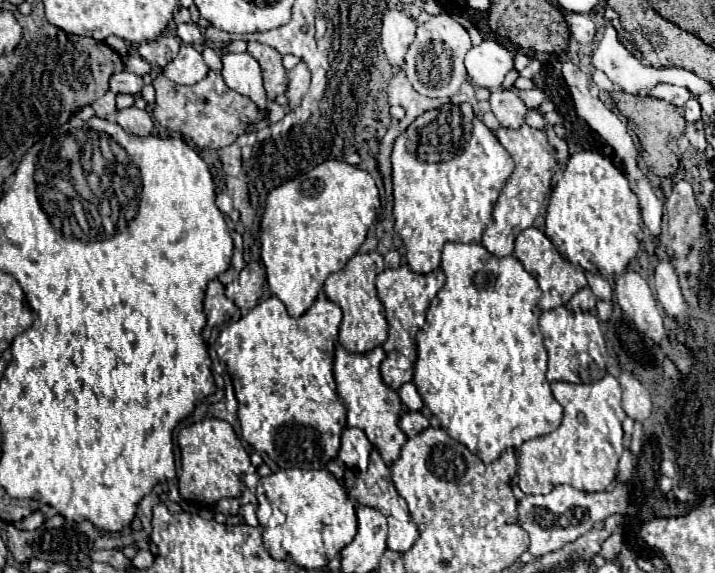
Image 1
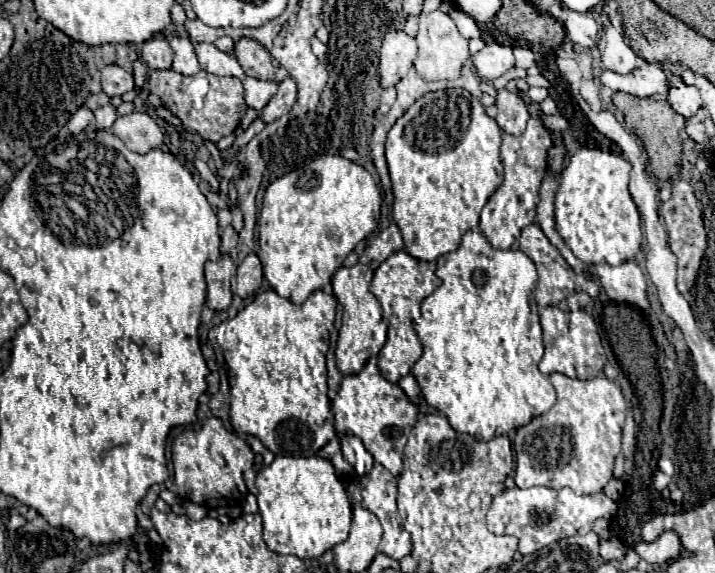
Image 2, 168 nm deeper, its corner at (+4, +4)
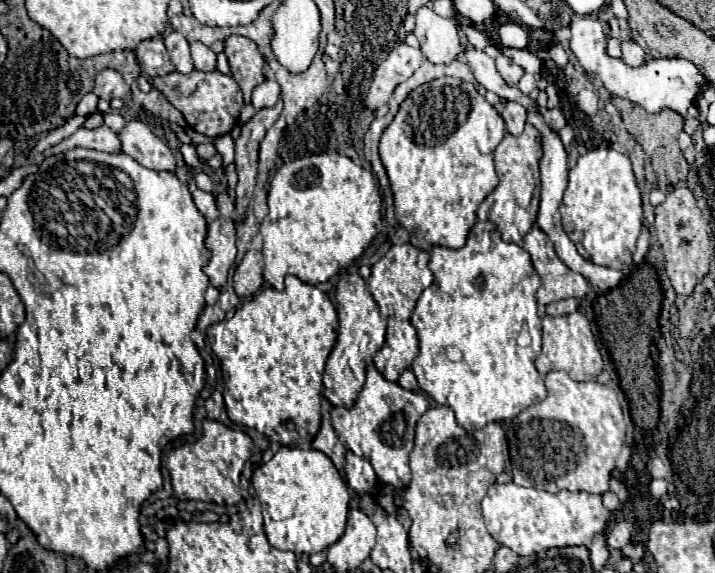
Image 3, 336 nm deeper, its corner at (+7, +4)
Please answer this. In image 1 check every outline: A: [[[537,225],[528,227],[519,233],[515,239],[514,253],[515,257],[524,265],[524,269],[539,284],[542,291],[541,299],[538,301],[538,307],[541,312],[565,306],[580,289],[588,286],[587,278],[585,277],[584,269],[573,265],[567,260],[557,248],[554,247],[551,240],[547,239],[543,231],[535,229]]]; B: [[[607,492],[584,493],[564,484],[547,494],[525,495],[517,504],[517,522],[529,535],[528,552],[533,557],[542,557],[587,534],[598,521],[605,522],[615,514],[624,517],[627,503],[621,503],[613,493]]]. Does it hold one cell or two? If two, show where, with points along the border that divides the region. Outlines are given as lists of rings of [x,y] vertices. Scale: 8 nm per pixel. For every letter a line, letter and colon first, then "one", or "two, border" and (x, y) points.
A: one
B: one

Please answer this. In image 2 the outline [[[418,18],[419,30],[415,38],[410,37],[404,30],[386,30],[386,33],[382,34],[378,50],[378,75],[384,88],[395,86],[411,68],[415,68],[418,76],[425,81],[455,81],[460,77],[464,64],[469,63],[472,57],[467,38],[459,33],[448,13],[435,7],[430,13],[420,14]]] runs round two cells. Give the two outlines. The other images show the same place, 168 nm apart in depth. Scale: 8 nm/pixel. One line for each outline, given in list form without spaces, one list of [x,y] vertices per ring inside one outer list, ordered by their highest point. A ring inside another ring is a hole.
[[[438,7],[431,9],[430,13],[420,14],[419,30],[416,39],[417,56],[413,60],[418,76],[425,81],[455,81],[460,77],[464,64],[469,63],[472,55],[469,53],[468,40],[463,37],[455,22],[448,13],[443,13]]]
[[[386,30],[382,34],[378,50],[378,75],[381,86],[389,88],[403,79],[414,68],[413,60],[417,56],[416,39],[404,30]]]

